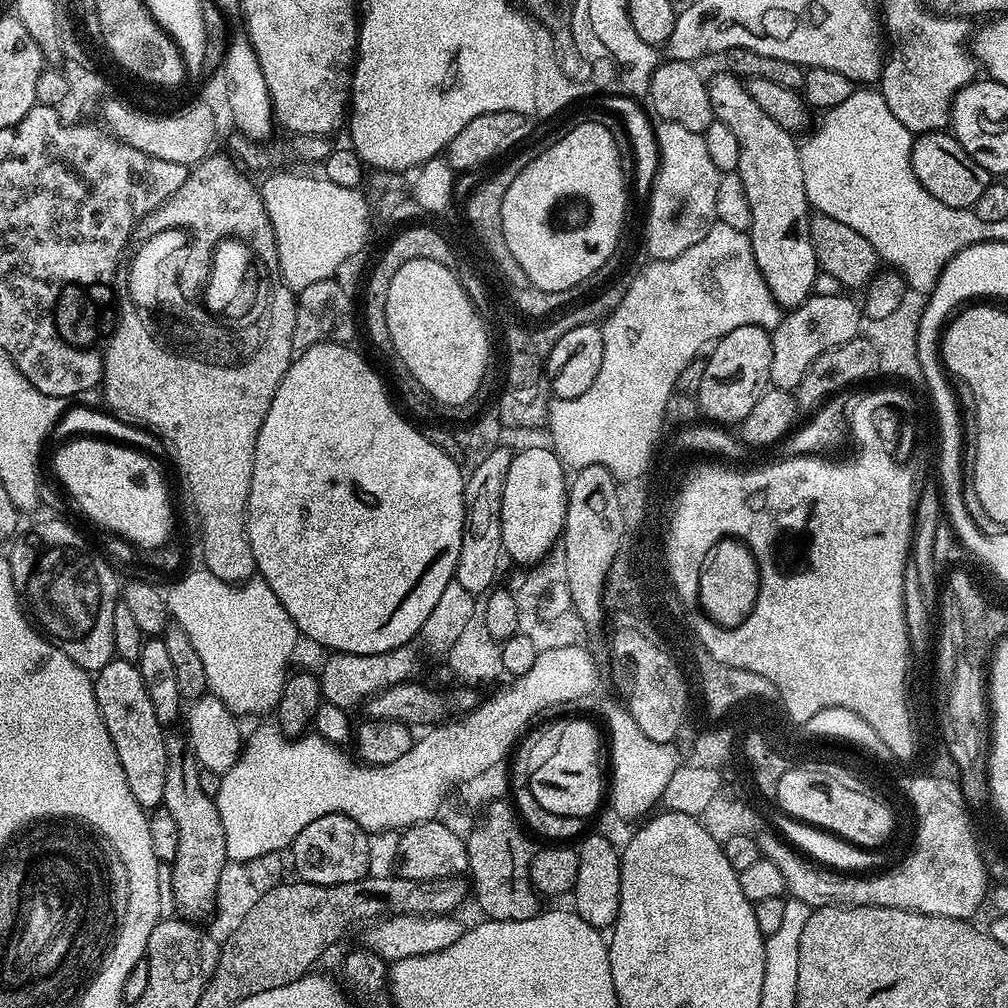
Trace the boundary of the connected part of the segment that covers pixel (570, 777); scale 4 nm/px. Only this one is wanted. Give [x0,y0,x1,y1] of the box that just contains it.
[528,720,606,816]

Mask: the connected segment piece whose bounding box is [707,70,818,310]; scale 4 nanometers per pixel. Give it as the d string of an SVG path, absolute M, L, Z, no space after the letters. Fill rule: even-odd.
M721 70L713 80L707 81L707 85L713 117L726 122L738 138L738 174L742 178L746 198L750 198L750 239L754 262L758 262L758 270L781 309L797 308L813 295L818 275L814 242L810 242L810 205L802 182L797 137L778 126L778 122L774 122L774 118L770 118L770 114L766 114L754 98L750 98L741 77Z

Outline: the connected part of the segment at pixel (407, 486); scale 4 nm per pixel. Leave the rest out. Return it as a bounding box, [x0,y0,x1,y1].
[246,344,466,654]

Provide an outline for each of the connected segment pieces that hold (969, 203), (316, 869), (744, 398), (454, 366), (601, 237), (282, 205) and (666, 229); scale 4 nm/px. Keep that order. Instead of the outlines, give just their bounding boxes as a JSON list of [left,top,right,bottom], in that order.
[[912,130,990,209],[290,812,372,886],[696,326,772,425],[384,262,490,406],[505,120,629,292],[262,172,370,290],[644,120,722,260]]

